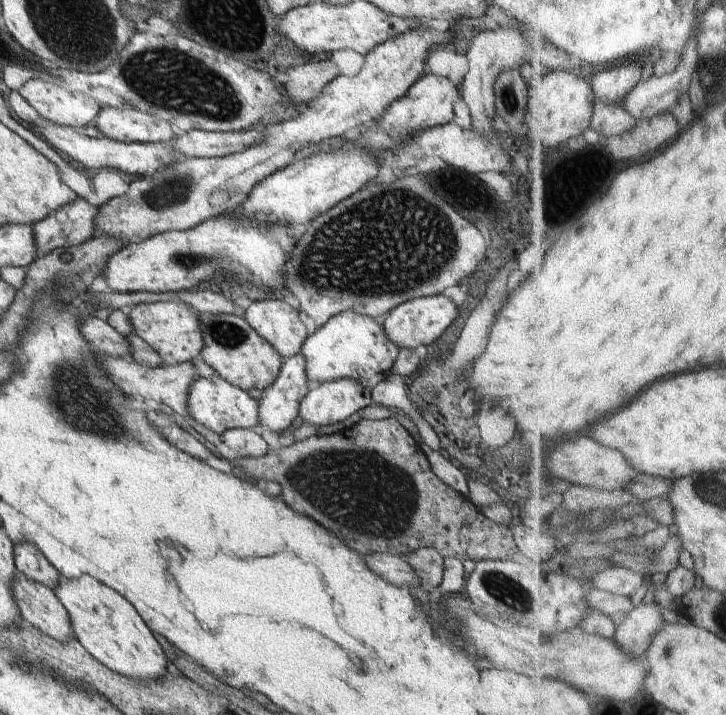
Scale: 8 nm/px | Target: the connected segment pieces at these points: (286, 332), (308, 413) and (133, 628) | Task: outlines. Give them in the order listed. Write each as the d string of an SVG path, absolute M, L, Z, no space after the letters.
M260 296L245 310L243 317L278 351L284 361L299 354L307 337L306 327L300 321L298 313L283 300Z
M343 378L311 385L299 404L300 418L322 428L345 421L372 404L370 391L359 380Z
M86 573L73 579L60 576L53 591L69 614L74 636L86 652L108 669L146 682L168 675L166 670L168 660L160 643L134 605L126 598L122 598L118 592L114 592L112 588L104 586L98 579Z

